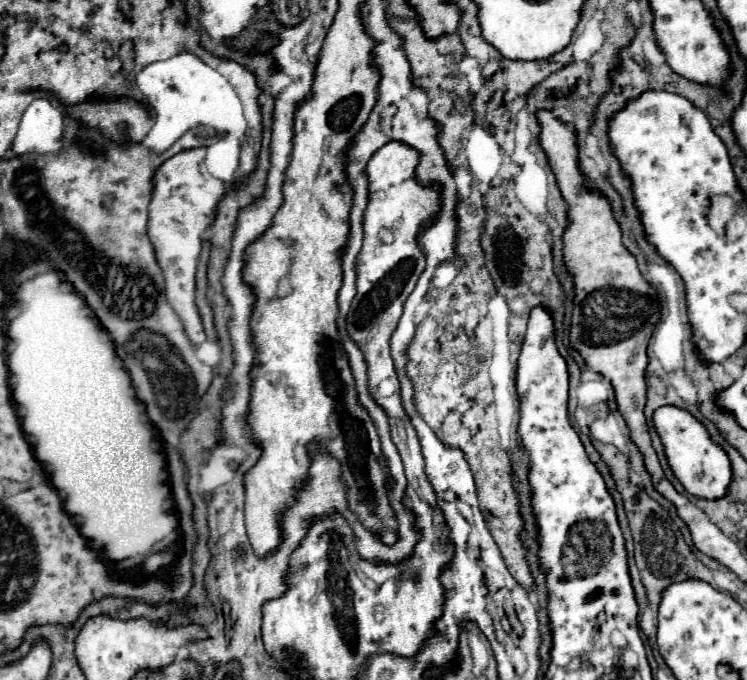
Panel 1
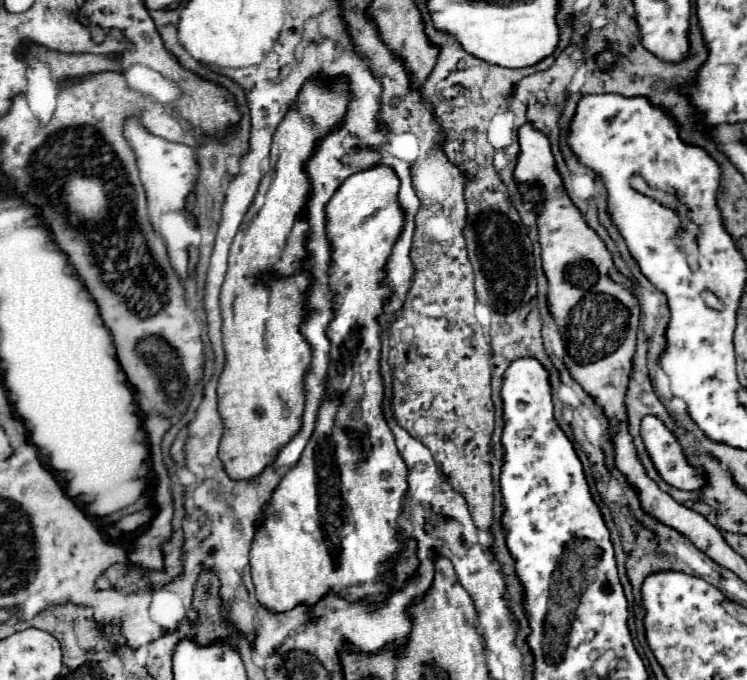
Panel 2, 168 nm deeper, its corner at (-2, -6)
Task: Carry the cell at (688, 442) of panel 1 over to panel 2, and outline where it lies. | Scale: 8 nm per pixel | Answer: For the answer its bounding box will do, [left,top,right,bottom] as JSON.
[641,418,705,490]

